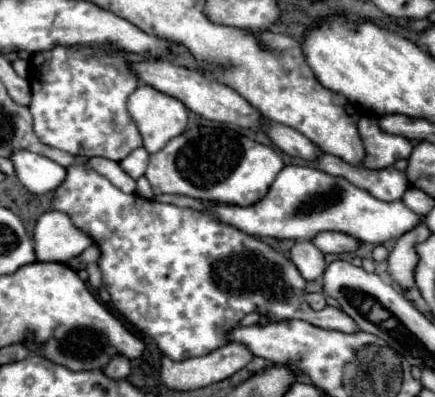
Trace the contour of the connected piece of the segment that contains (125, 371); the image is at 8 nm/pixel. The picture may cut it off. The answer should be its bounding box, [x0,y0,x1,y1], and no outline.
[104,356,130,380]

